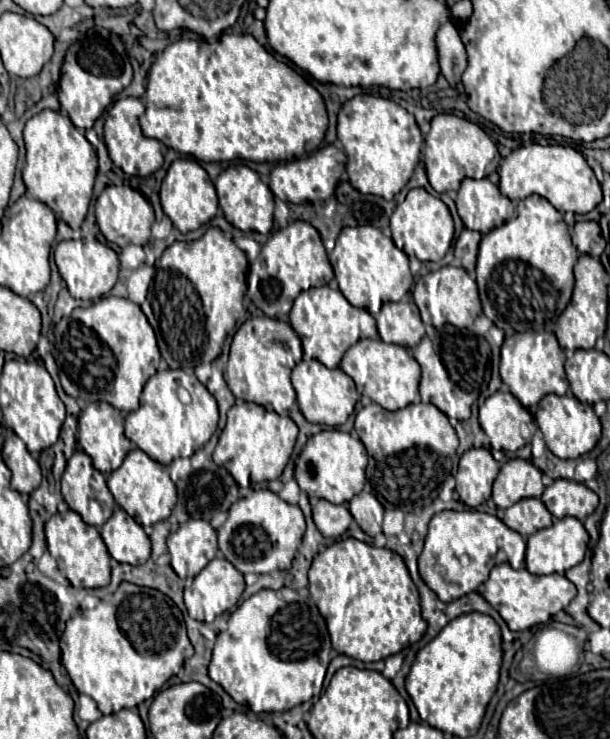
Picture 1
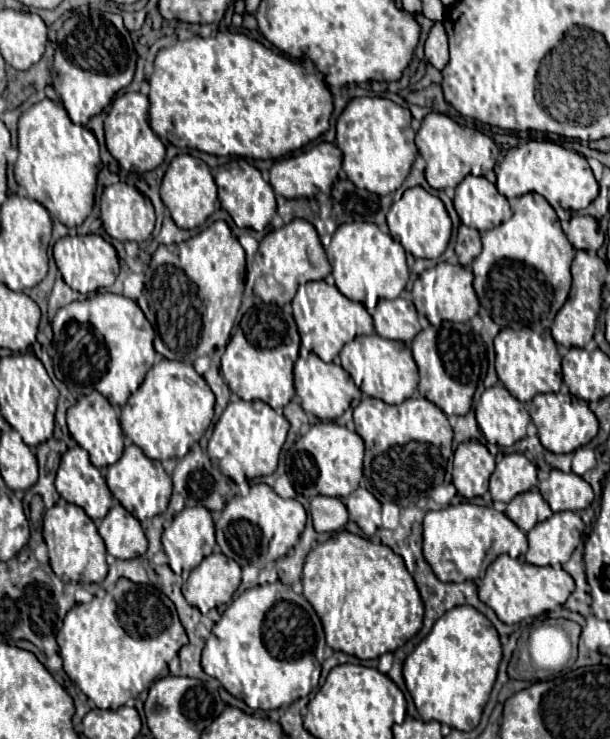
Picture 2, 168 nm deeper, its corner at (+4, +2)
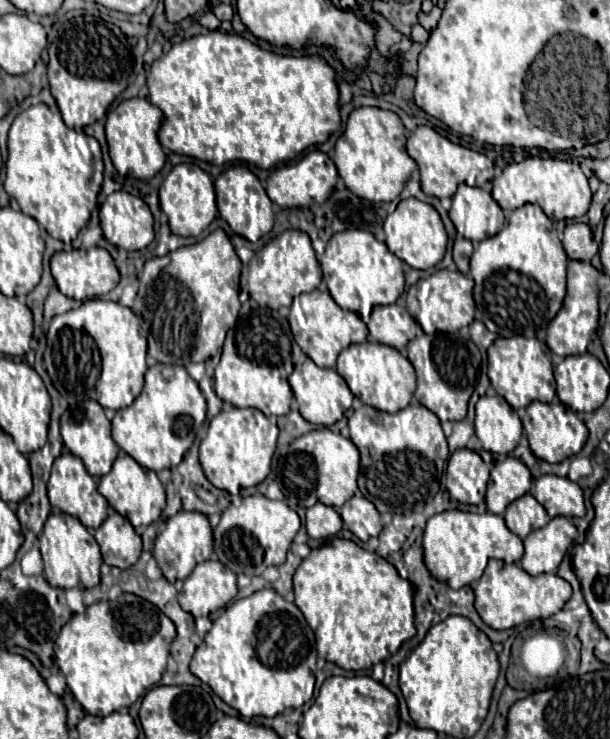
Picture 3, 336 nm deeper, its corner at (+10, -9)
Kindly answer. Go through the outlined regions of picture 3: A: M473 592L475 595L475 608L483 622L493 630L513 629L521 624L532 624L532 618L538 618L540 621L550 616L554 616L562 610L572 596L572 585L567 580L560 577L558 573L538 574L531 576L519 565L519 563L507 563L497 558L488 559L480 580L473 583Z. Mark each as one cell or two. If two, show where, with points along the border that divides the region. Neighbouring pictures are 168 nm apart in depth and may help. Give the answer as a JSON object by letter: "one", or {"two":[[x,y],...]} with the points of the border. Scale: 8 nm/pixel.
{"A":"one"}

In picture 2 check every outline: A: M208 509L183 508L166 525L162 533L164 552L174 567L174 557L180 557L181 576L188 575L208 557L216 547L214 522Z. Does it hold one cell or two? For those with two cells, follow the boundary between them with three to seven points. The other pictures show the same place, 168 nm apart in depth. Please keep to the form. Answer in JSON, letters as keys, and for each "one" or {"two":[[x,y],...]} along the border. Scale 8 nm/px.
{"A":"one"}

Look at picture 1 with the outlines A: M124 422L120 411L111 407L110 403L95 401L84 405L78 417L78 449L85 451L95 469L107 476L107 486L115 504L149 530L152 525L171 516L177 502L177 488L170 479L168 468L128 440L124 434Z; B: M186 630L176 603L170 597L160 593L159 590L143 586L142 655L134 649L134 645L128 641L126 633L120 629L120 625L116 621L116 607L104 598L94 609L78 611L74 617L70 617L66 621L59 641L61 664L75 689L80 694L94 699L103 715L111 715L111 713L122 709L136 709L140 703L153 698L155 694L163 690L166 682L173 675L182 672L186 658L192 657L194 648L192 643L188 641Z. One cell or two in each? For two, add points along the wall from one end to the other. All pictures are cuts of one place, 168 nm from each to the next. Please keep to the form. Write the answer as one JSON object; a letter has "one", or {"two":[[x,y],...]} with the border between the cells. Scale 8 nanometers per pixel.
{"A":{"two":[[133,446],[121,463],[106,475]]},"B":"one"}

